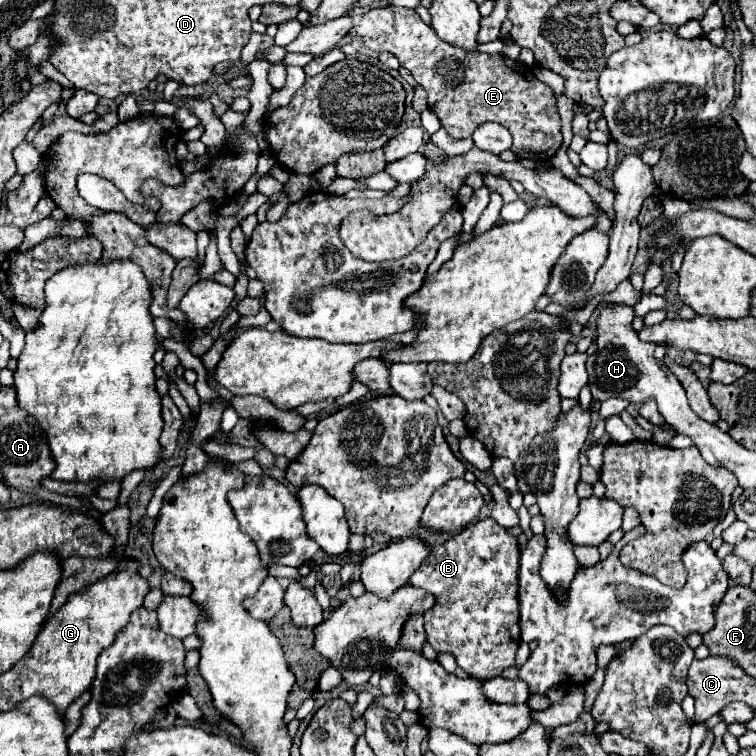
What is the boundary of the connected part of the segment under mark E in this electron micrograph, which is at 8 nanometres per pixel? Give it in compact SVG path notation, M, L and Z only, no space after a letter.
M378 7L368 11L360 23L356 25L356 33L364 39L368 49L376 53L392 53L400 61L402 67L406 67L418 85L424 87L428 93L428 105L430 109L438 115L442 127L448 131L450 137L454 139L466 139L472 137L474 129L478 129L486 121L498 121L512 129L514 145L512 153L516 155L528 155L534 153L538 159L534 161L548 161L550 157L556 155L558 147L562 145L562 119L556 107L556 97L548 85L536 79L534 71L520 61L512 61L504 55L488 55L488 53L464 53L462 49L456 49L454 45L448 45L440 41L430 25L426 25L420 15L414 9L404 9L404 7Z

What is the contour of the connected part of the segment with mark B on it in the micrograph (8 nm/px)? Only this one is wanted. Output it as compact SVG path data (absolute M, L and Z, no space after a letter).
M492 517L480 519L464 533L458 533L456 537L450 537L446 543L442 543L436 551L432 551L422 565L416 569L416 573L410 577L412 585L420 585L428 593L436 597L436 605L432 611L424 613L424 627L428 635L428 643L434 647L436 653L450 653L454 655L458 667L462 667L470 677L474 679L492 679L502 675L506 667L514 665L514 655L520 645L520 627L518 627L518 601L516 601L516 589L518 589L518 561L520 561L520 549L518 539L510 537L504 527L500 527Z

